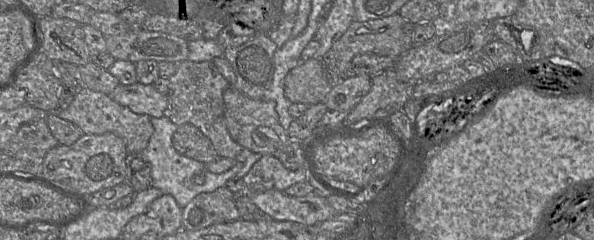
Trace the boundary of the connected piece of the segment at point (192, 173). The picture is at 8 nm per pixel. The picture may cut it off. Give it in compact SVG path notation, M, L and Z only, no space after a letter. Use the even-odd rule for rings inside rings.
M151 117L151 123L154 127L154 133L147 147L141 152L141 156L151 167L152 187L158 188L163 194L172 195L181 208L184 208L201 193L213 192L220 187L224 187L230 179L235 177L243 178L263 156L260 153L247 152L244 165L243 162L236 162L229 170L215 174L206 171L206 165L203 162L185 157L175 150L172 144L172 138L178 126L168 117ZM199 174L204 174L204 184L194 184L194 177Z

